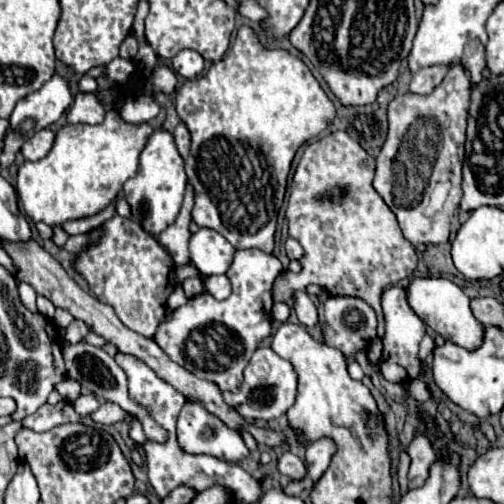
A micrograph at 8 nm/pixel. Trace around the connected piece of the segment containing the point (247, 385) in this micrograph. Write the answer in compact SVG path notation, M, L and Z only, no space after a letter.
M261 346L255 350L253 358L243 370L243 382L237 392L224 391L223 398L227 404L231 404L241 416L247 420L273 420L285 414L293 402L295 402L295 392L297 392L297 380L295 380L295 370L287 360L277 356L271 348Z

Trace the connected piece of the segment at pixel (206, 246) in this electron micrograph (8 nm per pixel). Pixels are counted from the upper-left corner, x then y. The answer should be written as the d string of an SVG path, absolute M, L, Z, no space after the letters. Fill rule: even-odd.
M199 228L189 240L191 262L203 276L225 274L235 256L235 248L215 230Z

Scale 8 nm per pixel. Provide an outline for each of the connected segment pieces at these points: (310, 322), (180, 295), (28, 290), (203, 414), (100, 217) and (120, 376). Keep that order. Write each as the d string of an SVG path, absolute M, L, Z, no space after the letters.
M295 292L293 294L293 308L297 312L297 318L303 326L315 326L317 324L317 308L307 296L307 292Z
M177 286L177 288L171 292L171 296L169 296L169 300L167 300L167 306L169 306L171 310L175 310L175 308L183 306L185 302L187 302L187 296L185 296L183 288L181 288L181 286Z
M19 282L19 300L23 302L25 308L29 308L31 312L37 312L35 308L35 290L27 284L27 282Z
M187 402L177 418L177 440L183 452L187 454L209 454L213 458L225 460L225 462L239 462L249 456L249 450L241 438L239 432L227 428L221 420L215 420L201 404Z
M115 202L109 204L107 210L101 210L99 214L91 216L91 218L79 218L79 220L71 220L71 222L67 222L67 224L65 224L65 230L69 232L70 236L85 234L85 232L97 228L99 224L103 224L105 220L109 220L113 214L115 214Z
M79 342L79 344L63 344L63 360L65 360L65 368L67 368L67 376L75 382L81 384L81 388L89 390L91 394L95 394L101 400L109 400L119 404L123 410L127 410L131 416L139 418L139 422L143 424L145 436L151 436L151 440L167 440L167 432L163 432L163 428L155 428L155 424L151 424L151 420L143 420L143 408L135 408L135 404L131 404L129 396L127 396L127 376L125 372L115 364L115 360L101 348Z

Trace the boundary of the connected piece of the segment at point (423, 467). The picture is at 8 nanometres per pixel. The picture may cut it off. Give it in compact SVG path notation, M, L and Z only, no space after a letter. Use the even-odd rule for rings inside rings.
M415 432L407 453L412 461L410 464L411 479L413 475L413 480L409 482L409 489L419 488L425 484L429 476L429 468L436 461L434 450L425 434Z

